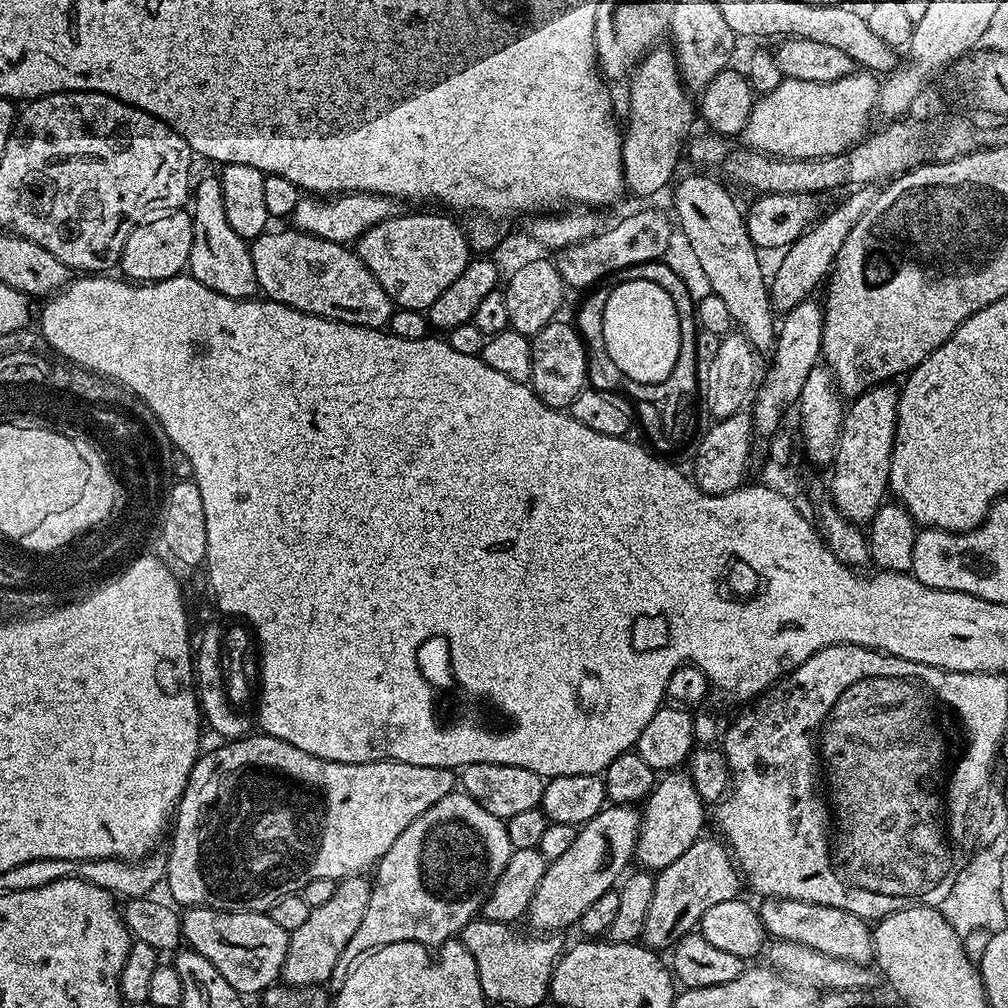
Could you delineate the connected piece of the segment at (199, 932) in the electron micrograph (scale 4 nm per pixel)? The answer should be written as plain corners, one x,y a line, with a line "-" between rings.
190,908
181,915
180,930
187,947
212,962
219,974
241,994
263,993
264,989
273,987
281,979
290,933
282,930
282,926
277,926
267,912
223,912
217,908

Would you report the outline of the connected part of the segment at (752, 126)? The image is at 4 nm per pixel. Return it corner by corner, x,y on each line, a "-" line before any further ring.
857,70
846,78
838,78
838,82
825,84
785,78
774,90
763,93
755,101
742,133
743,143
757,152
765,152
768,156
781,156
791,160
839,156
841,152
849,151
869,131
868,119
872,112
874,116
877,111
880,85
881,81
867,70

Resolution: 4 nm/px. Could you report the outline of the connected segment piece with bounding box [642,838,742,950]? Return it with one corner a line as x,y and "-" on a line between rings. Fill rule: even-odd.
696,840
682,858
655,873
654,898
650,900
642,937
647,947
653,950
671,949
677,940
689,935
699,925
702,914
706,914
710,906
730,902
741,895
742,873
727,843
716,840

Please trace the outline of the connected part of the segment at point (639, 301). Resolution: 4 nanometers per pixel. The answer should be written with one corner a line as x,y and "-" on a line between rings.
625,280
619,281
616,289
611,289
606,298
606,306
602,314
602,338
604,348
610,354
614,366
622,370
626,378
643,384
661,384
666,378
670,378
670,370
674,370
674,362
678,362
678,350
680,349
680,319
678,310
670,298
668,289
661,284
655,284
649,280

